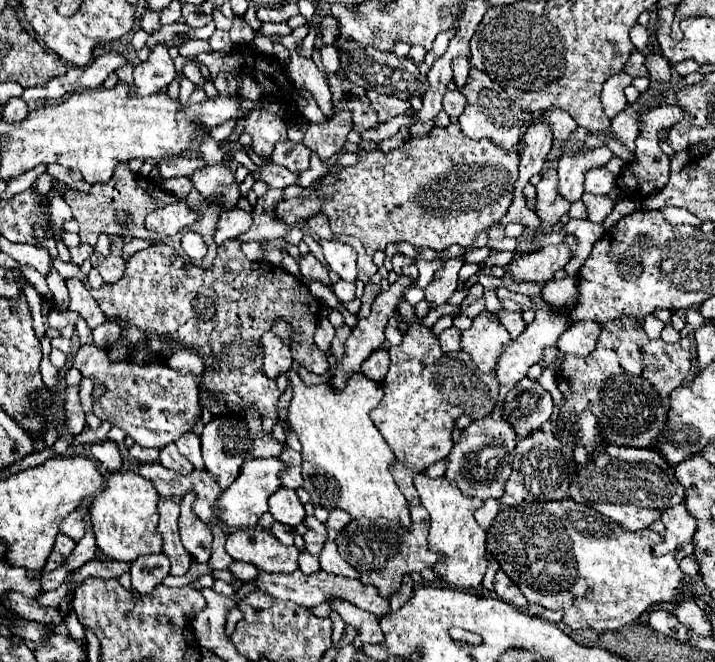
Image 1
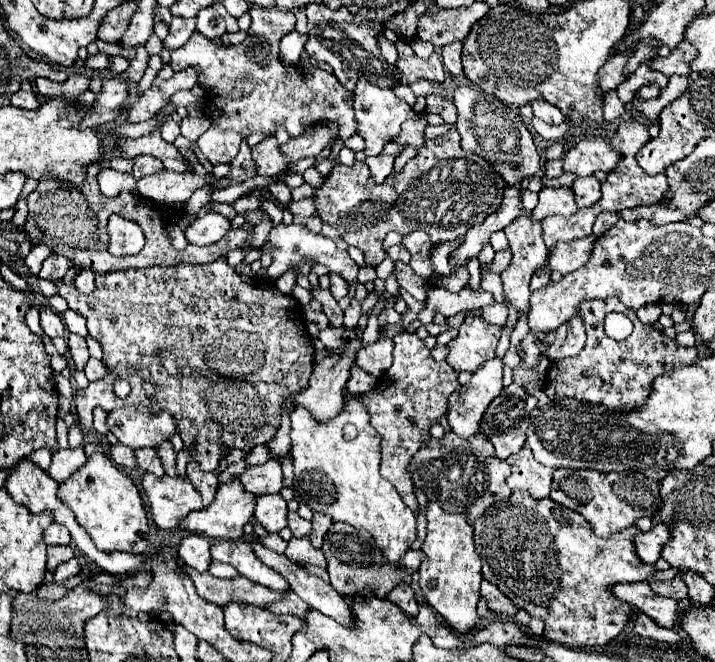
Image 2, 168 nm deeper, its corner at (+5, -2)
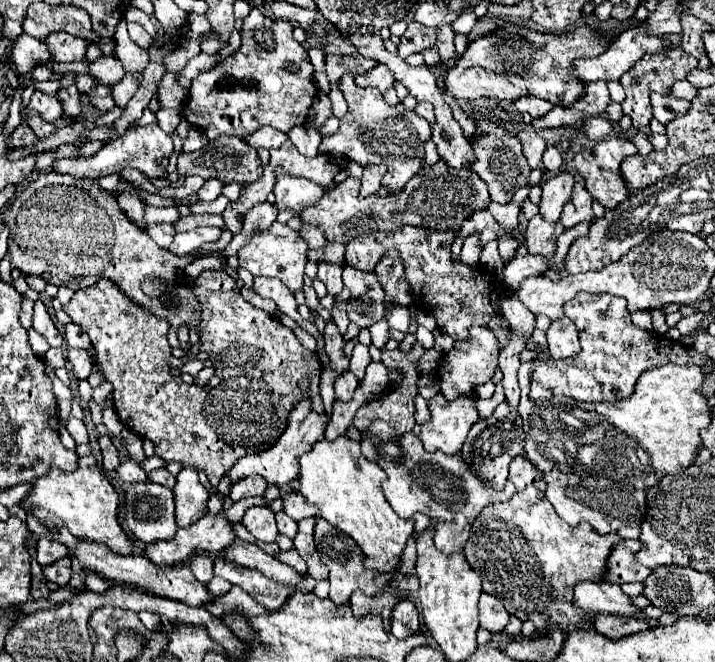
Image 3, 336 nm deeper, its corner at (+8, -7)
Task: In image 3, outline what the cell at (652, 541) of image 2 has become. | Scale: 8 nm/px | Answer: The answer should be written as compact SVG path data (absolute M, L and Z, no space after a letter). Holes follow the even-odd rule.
M622 539L616 549L612 549L612 557L608 559L608 577L606 581L616 583L634 583L644 581L650 575L650 569L636 561L636 553L642 549L642 541L638 539Z

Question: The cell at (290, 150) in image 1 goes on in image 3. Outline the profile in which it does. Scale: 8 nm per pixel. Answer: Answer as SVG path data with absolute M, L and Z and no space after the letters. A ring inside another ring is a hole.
M222 137L216 141L210 141L202 149L194 153L180 153L178 155L178 175L200 175L204 179L208 177L220 177L224 183L252 183L262 177L262 161L254 147L250 147L244 139L238 137Z

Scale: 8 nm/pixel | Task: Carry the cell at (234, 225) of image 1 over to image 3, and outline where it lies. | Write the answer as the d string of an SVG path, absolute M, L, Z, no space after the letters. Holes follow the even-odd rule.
M198 227L192 231L184 231L178 233L172 241L172 245L168 247L168 251L172 251L174 255L188 255L194 253L198 247L202 247L204 243L214 243L220 239L222 229L220 227Z

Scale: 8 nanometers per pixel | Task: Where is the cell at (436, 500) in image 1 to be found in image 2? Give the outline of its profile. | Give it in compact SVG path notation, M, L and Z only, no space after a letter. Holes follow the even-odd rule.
M437 502L427 506L427 538L423 544L425 558L419 566L419 584L427 602L445 618L445 622L459 634L467 634L477 624L477 602L481 584L481 558L473 546L473 528L465 514L449 514Z

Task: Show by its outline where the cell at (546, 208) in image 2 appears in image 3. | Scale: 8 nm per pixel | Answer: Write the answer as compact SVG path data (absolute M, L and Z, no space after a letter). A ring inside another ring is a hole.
M538 213L532 219L528 219L526 227L526 249L528 253L542 253L542 255L552 255L554 253L554 239L564 233L564 227L560 221L550 223L544 221L544 217Z

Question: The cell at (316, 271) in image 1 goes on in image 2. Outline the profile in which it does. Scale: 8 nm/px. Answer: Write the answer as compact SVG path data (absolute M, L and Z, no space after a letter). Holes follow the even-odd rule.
M313 288L311 296L321 302L323 312L325 312L325 316L329 318L329 326L331 326L331 328L341 328L341 326L343 326L343 310L339 308L339 304L337 304L337 300L331 296L331 292L329 292L329 290L321 290L321 288Z

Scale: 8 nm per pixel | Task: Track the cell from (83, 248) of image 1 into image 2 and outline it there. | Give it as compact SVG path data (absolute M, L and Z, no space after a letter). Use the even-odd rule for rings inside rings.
M49 256L43 262L43 268L37 276L43 280L49 280L49 282L57 282L59 278L63 278L67 274L67 270L69 270L69 260L65 256Z

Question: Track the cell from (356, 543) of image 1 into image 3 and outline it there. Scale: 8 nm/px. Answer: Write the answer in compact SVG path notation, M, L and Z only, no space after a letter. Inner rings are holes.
M318 517L316 529L314 529L314 543L318 547L318 555L320 555L322 563L330 569L330 595L328 597L336 605L346 605L348 597L356 589L360 589L366 595L378 595L388 585L388 581L390 581L388 575L380 575L380 573L364 567L364 553L358 549L358 545L352 541L352 537L348 537L346 533L332 527L330 523L326 523L320 517Z

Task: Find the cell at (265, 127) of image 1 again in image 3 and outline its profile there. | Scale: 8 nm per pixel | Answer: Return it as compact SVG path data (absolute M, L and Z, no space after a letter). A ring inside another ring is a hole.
M254 7L244 19L240 49L192 81L190 97L184 105L188 123L202 127L209 141L222 135L244 139L262 125L272 125L284 133L294 125L306 125L318 91L312 81L308 53L292 37L292 29L288 21L266 17Z

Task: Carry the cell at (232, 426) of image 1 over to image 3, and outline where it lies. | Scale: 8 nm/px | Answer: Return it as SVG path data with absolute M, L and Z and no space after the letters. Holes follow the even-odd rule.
M182 469L172 489L176 493L176 523L178 527L194 525L208 511L208 491L198 481L198 473Z

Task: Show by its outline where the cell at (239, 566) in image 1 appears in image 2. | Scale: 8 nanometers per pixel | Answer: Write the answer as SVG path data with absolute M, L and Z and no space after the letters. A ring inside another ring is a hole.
M213 562L211 568L209 568L209 572L211 572L213 576L217 576L217 578L233 578L233 576L237 574L235 568L231 568L231 566L227 566L227 564L221 564L221 562Z

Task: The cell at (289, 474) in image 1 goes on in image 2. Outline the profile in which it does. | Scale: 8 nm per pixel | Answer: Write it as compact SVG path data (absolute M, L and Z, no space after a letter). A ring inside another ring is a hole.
M269 460L261 466L243 470L239 482L247 492L255 492L255 496L263 496L263 494L277 494L283 488L281 476L283 476L281 466L275 464L275 460Z

